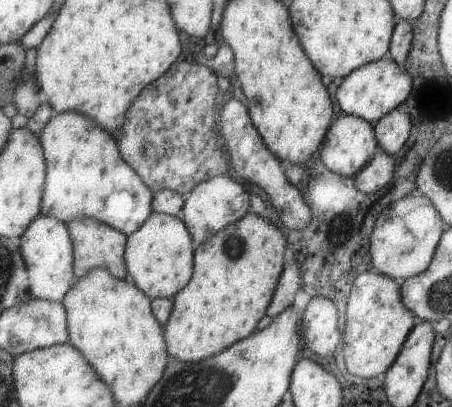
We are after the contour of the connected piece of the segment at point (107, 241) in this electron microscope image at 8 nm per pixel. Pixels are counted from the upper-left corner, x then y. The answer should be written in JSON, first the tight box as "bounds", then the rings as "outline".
{"bounds":[67,217,127,279],"outline":[[[81,217],[68,220],[67,230],[73,245],[73,272],[74,279],[84,275],[89,269],[104,268],[115,278],[127,279],[127,269],[123,259],[127,235],[97,219]]]}

